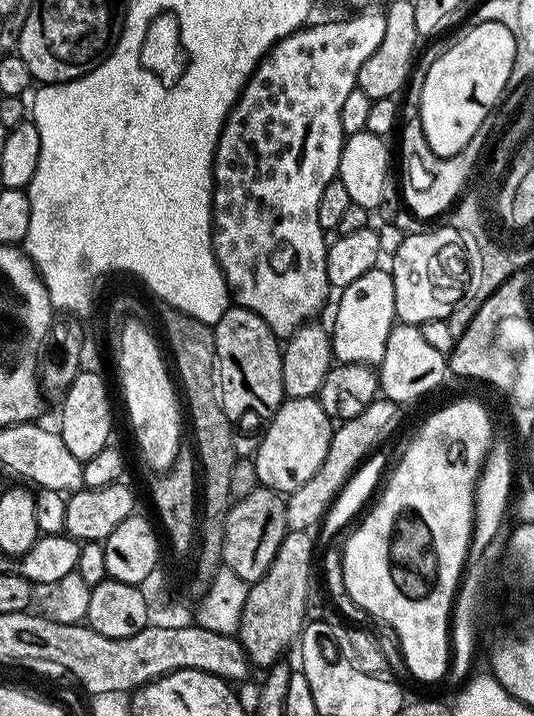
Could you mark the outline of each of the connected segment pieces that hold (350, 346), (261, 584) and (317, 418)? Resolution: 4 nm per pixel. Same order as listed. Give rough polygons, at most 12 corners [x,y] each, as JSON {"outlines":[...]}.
{"outlines":[[[366,270],[339,289],[337,364],[379,366],[398,322],[394,278]],[[289,530],[248,589],[238,639],[281,663],[309,615],[311,531]],[[285,399],[254,453],[260,484],[310,482],[334,421],[319,399]]]}

